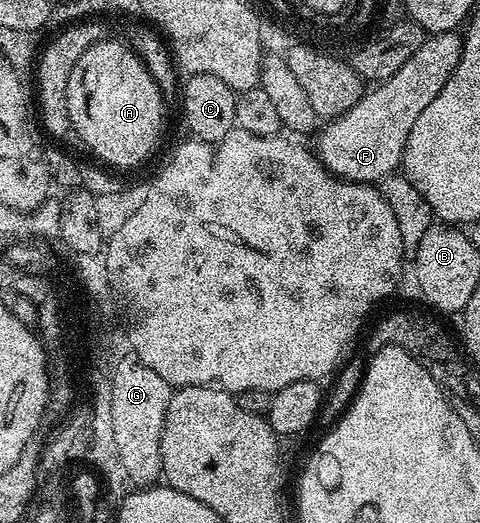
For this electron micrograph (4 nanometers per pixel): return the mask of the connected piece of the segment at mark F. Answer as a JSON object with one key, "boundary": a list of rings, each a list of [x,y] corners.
{"boundary":[[[456,31],[425,36],[418,51],[390,79],[369,88],[350,111],[331,118],[325,124],[328,126],[319,130],[320,138],[314,144],[314,152],[324,168],[344,181],[365,183],[378,183],[397,172],[404,160],[406,139],[414,131],[414,122],[430,107],[434,95],[446,87],[446,79],[454,75],[463,46],[464,38]]]}

